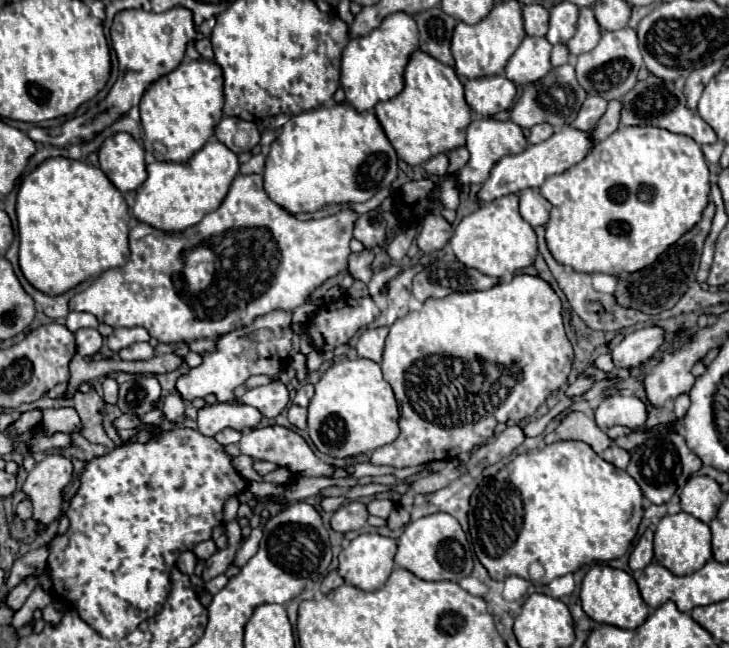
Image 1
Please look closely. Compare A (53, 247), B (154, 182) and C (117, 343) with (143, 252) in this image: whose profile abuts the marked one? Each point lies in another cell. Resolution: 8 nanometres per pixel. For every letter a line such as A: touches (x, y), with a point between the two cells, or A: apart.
A: touches (122, 264)
B: touches (195, 223)
C: touches (134, 327)

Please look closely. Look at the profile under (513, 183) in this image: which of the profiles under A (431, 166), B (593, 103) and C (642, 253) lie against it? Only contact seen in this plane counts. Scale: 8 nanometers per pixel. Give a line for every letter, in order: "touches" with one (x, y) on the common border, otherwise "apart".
A: apart
B: touches (577, 129)
C: touches (566, 169)

